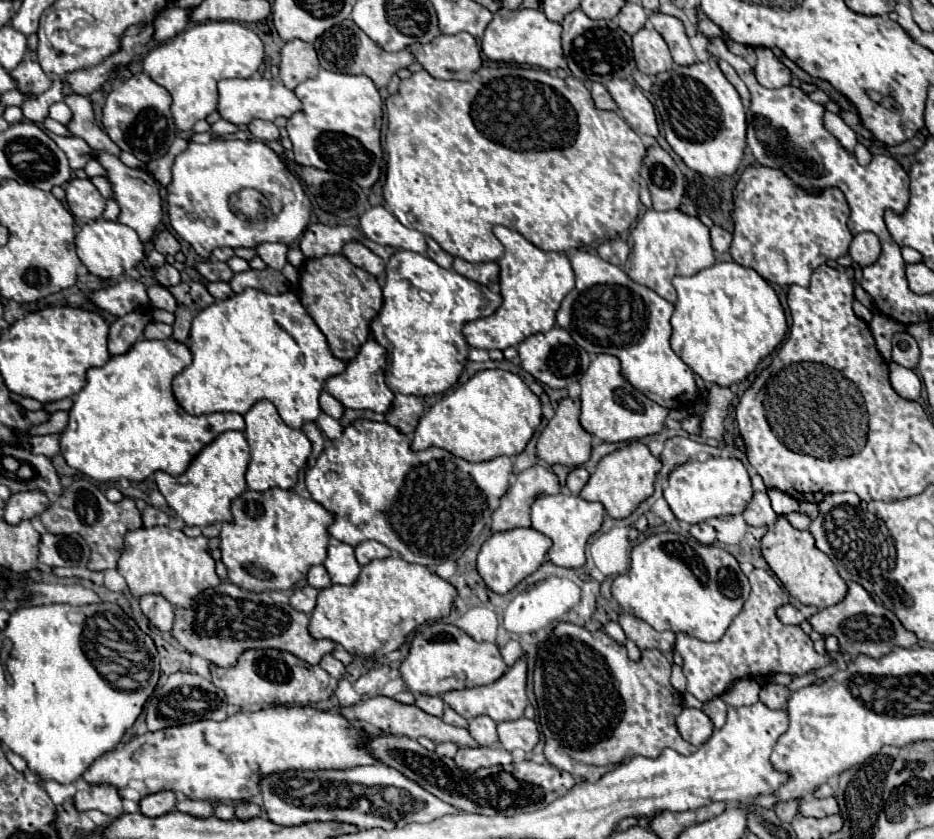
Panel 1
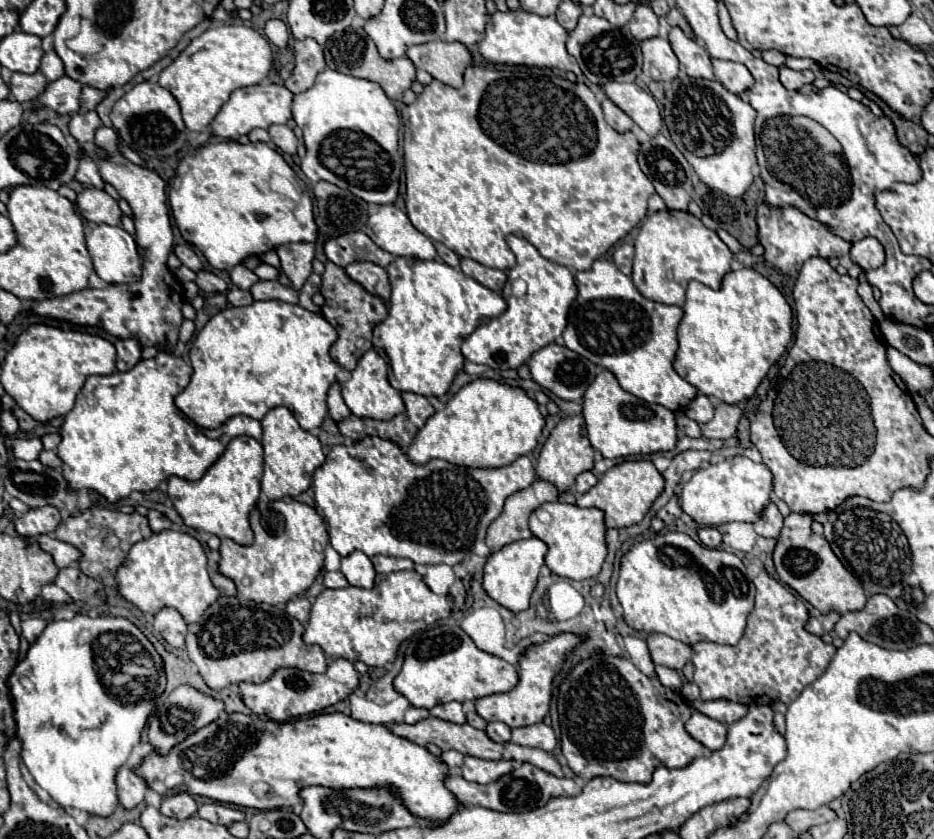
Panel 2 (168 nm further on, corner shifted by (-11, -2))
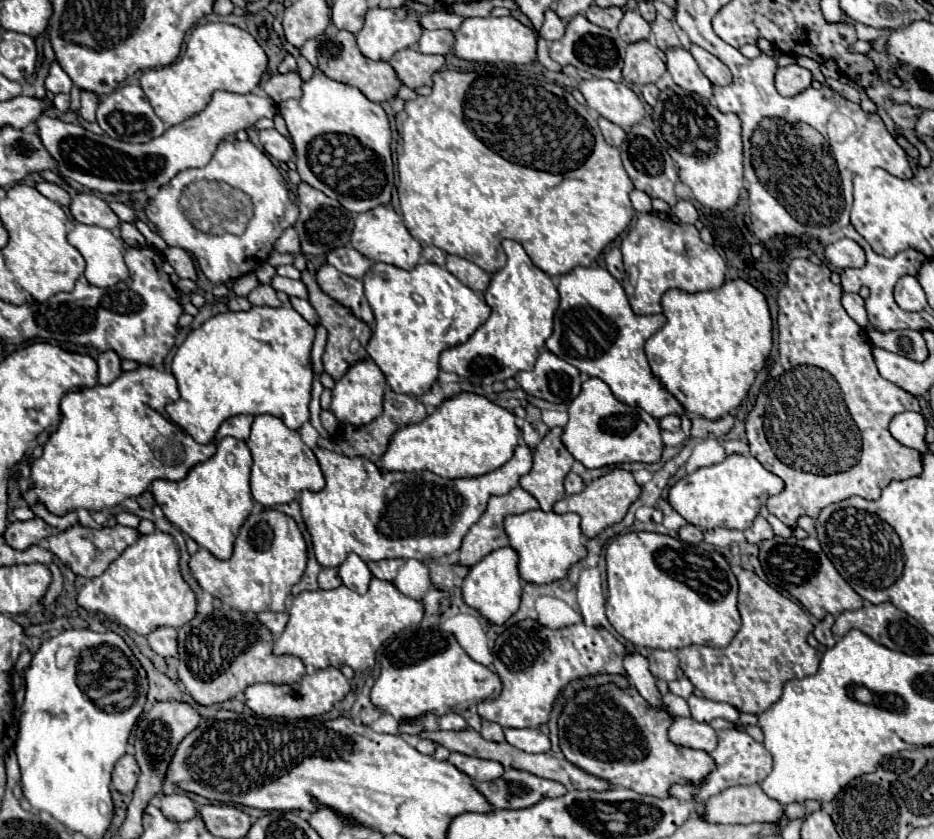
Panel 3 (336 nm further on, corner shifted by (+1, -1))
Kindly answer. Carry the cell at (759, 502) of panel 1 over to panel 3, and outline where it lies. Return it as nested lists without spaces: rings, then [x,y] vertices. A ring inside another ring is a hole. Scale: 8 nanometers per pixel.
[[[758,516],[758,518],[754,520],[754,524],[752,524],[748,530],[744,530],[744,536],[746,536],[748,542],[760,544],[762,540],[772,538],[772,536],[774,536],[774,530],[772,530],[772,526],[768,524],[768,520],[766,520],[764,516]]]

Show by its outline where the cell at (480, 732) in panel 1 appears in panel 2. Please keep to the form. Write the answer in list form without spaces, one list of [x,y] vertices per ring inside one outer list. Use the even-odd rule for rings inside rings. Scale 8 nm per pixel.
[[[488,723],[486,733],[488,733],[488,737],[490,737],[492,741],[496,741],[496,743],[506,743],[506,741],[510,741],[510,727],[504,725],[504,723]]]

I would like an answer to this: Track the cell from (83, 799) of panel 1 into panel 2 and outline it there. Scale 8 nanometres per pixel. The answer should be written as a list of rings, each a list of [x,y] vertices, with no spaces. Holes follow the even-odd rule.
[[[128,765],[120,767],[118,775],[116,775],[116,785],[118,785],[118,799],[120,805],[124,805],[126,809],[134,809],[138,803],[144,801],[144,793],[148,789],[148,785],[144,783],[144,779],[140,779],[140,775],[136,775],[136,771]]]

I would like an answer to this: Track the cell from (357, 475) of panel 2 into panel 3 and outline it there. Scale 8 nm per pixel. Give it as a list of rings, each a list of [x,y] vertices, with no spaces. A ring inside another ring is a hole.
[[[526,444],[518,446],[514,456],[498,470],[492,470],[482,476],[470,478],[442,478],[430,470],[420,472],[384,472],[374,462],[364,456],[348,458],[344,454],[336,454],[332,450],[314,448],[322,474],[326,478],[326,486],[318,492],[304,490],[300,496],[302,516],[312,534],[312,546],[316,560],[320,566],[338,568],[350,552],[356,552],[364,562],[368,560],[384,560],[384,558],[440,558],[456,552],[462,546],[462,540],[468,528],[484,514],[490,496],[508,494],[518,486],[520,476],[524,476],[532,468],[532,452]]]

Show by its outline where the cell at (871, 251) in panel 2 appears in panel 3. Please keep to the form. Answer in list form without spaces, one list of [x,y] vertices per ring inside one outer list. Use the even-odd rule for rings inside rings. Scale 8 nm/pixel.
[[[842,238],[826,246],[826,258],[836,268],[862,268],[866,264],[866,254],[862,246],[850,238]]]

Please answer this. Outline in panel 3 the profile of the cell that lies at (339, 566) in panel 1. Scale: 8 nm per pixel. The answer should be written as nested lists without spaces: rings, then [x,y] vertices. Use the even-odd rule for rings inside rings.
[[[350,554],[346,562],[338,566],[338,572],[340,572],[344,586],[348,586],[350,590],[356,590],[358,594],[364,594],[368,590],[372,572],[368,570],[366,562],[358,554]]]

